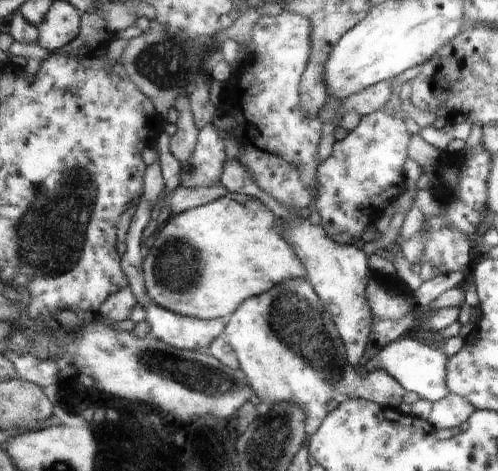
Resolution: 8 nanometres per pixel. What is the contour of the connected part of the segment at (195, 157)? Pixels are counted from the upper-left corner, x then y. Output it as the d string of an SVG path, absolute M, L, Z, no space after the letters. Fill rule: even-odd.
M207 124L197 131L197 141L188 164L180 164L180 187L206 188L216 184L226 160L224 139L218 134L218 127Z

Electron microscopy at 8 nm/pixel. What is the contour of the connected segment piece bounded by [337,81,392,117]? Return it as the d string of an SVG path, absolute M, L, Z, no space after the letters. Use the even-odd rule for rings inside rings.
M380 81L375 85L370 85L362 92L356 92L348 96L346 100L341 101L343 105L337 111L342 117L348 112L357 112L360 116L372 114L374 111L384 110L392 96L392 86L389 81Z

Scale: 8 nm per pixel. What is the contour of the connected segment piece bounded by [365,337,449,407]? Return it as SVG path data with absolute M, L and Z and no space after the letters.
M398 338L384 348L377 349L366 365L366 370L383 370L390 374L405 391L416 392L423 400L423 407L439 401L449 393L446 386L448 357L441 345L432 345L414 338Z

